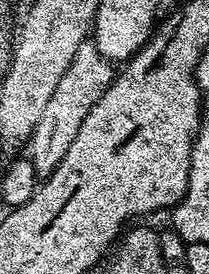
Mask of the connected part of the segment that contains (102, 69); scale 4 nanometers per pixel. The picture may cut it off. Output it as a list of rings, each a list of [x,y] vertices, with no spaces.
[[[94,41],[85,42],[77,48],[73,62],[69,64],[69,69],[65,69],[65,77],[61,77],[57,89],[53,89],[53,97],[49,97],[45,104],[41,121],[37,121],[37,129],[33,129],[25,147],[26,154],[33,161],[35,172],[40,177],[52,175],[57,165],[61,165],[65,153],[69,153],[69,145],[73,145],[77,129],[81,129],[85,117],[89,117],[93,105],[97,105],[117,74],[116,68],[111,67],[114,67],[112,60],[106,59],[99,52]]]

